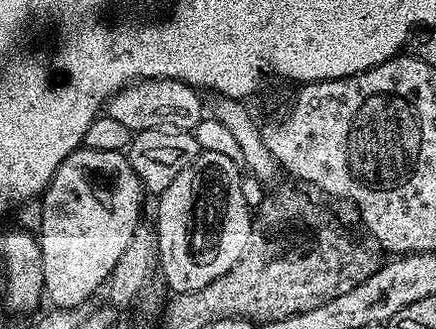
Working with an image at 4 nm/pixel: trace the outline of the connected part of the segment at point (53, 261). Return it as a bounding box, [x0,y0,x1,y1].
[37,147,145,309]

